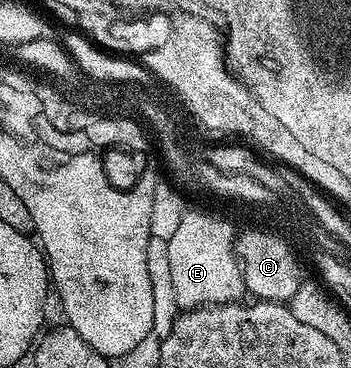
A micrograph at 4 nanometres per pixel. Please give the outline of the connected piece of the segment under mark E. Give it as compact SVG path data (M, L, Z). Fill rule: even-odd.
M194 207L182 217L179 228L168 240L170 275L173 276L175 298L181 310L187 311L209 305L239 302L247 289L236 254L237 230L222 217L216 217Z

